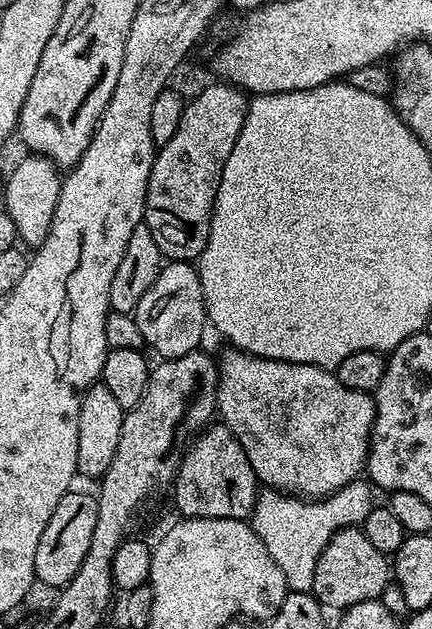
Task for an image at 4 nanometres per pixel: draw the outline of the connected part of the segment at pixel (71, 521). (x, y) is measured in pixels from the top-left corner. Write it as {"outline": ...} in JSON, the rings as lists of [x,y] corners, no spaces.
{"outline":[[[78,488],[70,489],[68,494],[55,504],[55,512],[51,512],[51,520],[47,520],[47,528],[43,528],[43,536],[39,536],[39,544],[35,548],[34,579],[45,586],[60,588],[66,586],[79,572],[79,564],[83,564],[83,556],[87,556],[87,548],[91,548],[91,536],[95,532],[97,519],[97,499],[92,493],[84,494]]]}

